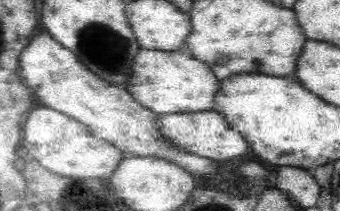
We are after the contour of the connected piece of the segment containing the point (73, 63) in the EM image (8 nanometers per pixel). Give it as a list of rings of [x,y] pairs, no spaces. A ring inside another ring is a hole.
[[[47,29],[37,31],[28,38],[18,55],[18,74],[22,82],[41,99],[43,105],[60,111],[86,125],[92,135],[108,141],[128,155],[157,155],[161,159],[173,159],[183,169],[197,177],[214,178],[217,163],[191,154],[164,149],[163,142],[155,142],[152,129],[153,112],[143,109],[127,90],[95,75],[71,48],[65,47]]]

